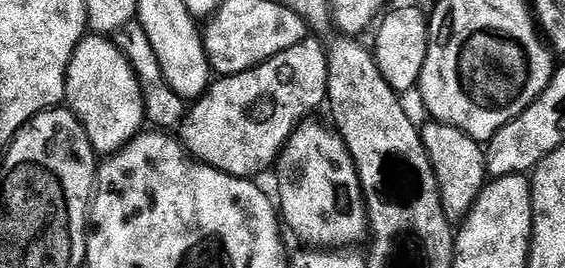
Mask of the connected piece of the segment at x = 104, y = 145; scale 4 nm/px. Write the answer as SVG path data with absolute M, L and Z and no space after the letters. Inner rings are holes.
M88 34L79 43L67 70L66 102L89 133L96 156L117 154L144 130L143 86L117 43L102 35Z

